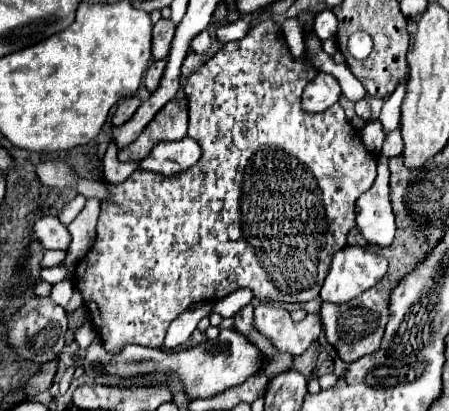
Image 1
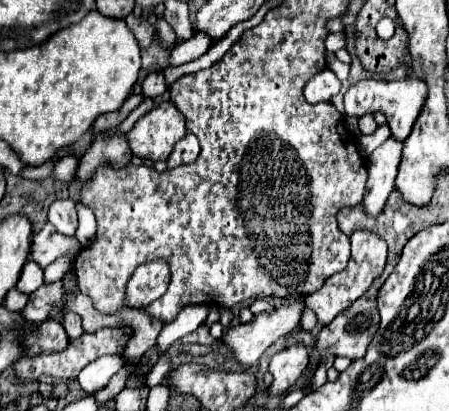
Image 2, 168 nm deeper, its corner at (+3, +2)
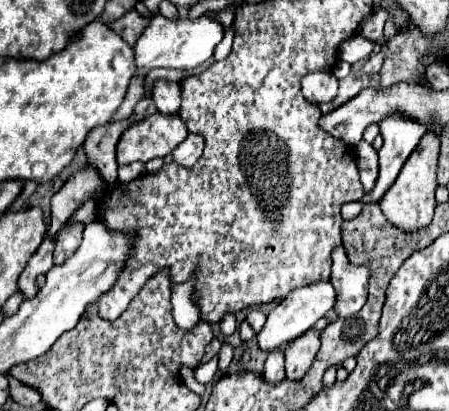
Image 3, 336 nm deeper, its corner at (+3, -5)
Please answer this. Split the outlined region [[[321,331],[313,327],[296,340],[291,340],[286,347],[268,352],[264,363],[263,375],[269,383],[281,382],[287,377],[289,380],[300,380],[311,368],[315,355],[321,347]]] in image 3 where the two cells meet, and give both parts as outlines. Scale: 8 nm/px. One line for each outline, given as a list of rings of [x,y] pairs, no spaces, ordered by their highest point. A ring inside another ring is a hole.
[[[313,327],[284,347],[284,369],[289,380],[300,380],[311,368],[321,347],[321,331]]]
[[[283,348],[268,352],[267,360],[264,364],[263,375],[269,383],[281,382],[286,377]]]

